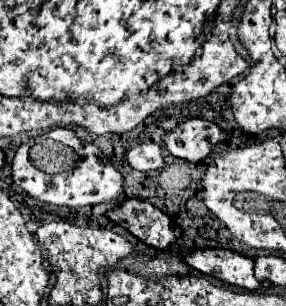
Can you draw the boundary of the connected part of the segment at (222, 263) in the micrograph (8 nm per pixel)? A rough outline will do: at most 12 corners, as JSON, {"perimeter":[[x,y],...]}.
{"perimeter":[[215,248],[185,262],[225,284],[259,290],[253,258]]}

